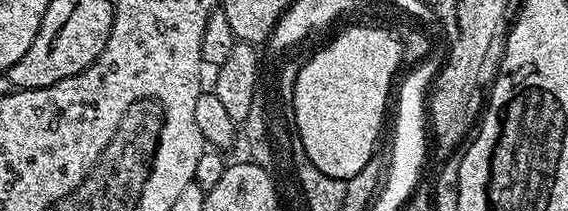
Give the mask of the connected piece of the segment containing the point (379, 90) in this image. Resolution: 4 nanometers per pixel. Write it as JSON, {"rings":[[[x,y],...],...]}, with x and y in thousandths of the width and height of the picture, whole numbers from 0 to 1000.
{"rings":[[[632,118],[618,123],[609,133],[586,204],[574,209],[535,322],[530,327],[528,318],[519,341],[521,393],[516,422],[516,507],[521,540],[523,611],[530,640],[530,687],[539,706],[539,744],[546,744],[546,763],[555,791],[567,801],[567,820],[607,858],[618,858],[625,839],[625,825],[658,739],[665,664],[669,659],[665,654],[669,597],[676,583],[676,502],[683,488],[683,427],[690,412],[690,370],[695,365],[697,332],[702,327],[704,308],[708,313],[708,204],[704,185],[702,199],[688,166],[688,142]]]}

